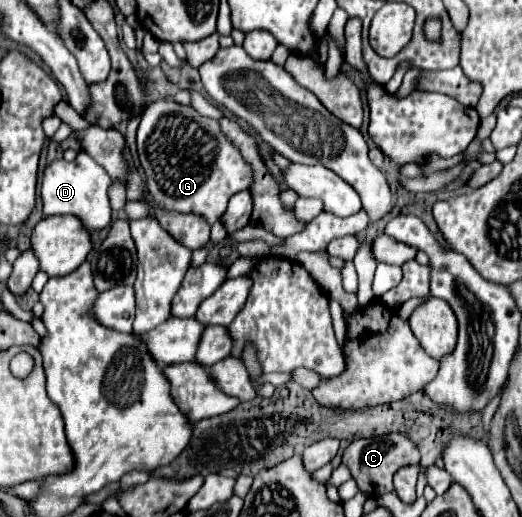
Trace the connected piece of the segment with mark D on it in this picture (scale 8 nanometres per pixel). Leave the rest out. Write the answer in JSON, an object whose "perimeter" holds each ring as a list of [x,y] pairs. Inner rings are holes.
{"perimeter":[[[78,154],[74,162],[66,160],[54,160],[46,172],[42,182],[42,200],[44,200],[44,216],[54,214],[74,214],[82,220],[84,228],[94,234],[110,226],[112,220],[112,208],[108,198],[108,188],[112,184],[112,178],[106,174],[102,166],[98,166],[88,154]]]}

